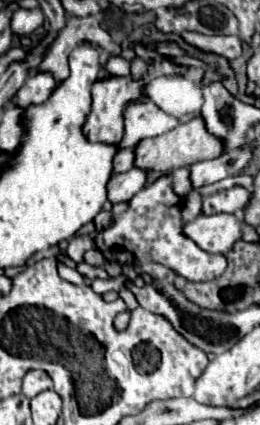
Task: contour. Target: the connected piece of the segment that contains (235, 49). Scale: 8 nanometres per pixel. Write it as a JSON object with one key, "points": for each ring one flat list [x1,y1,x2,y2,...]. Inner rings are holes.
{"points":[[184,32,182,38,186,42,190,42,192,46,204,50,204,52,214,52,220,56,226,56,228,60,234,60,242,54,242,36,234,34,234,36,204,36,198,32]]}

